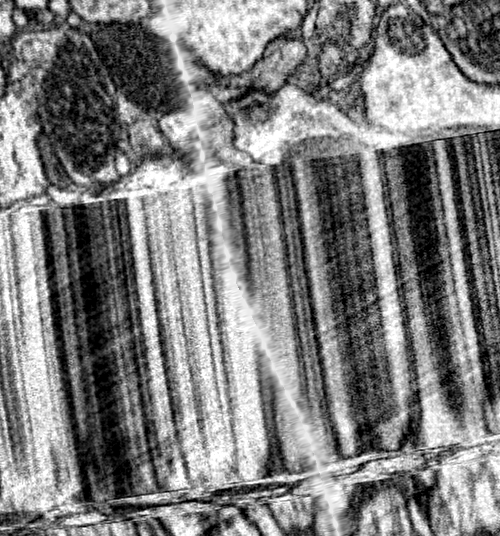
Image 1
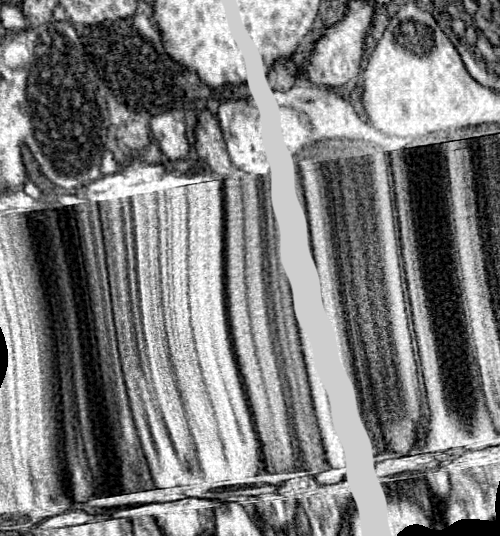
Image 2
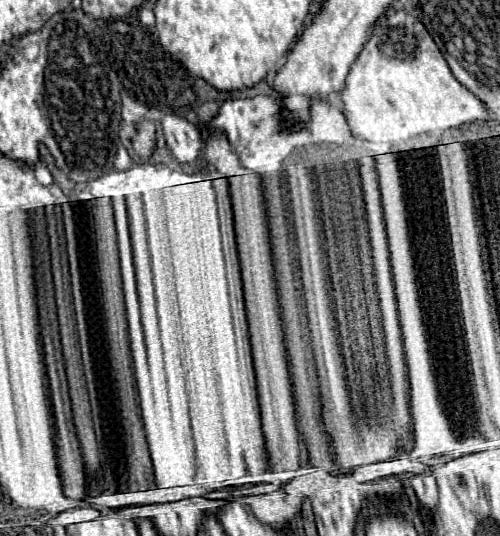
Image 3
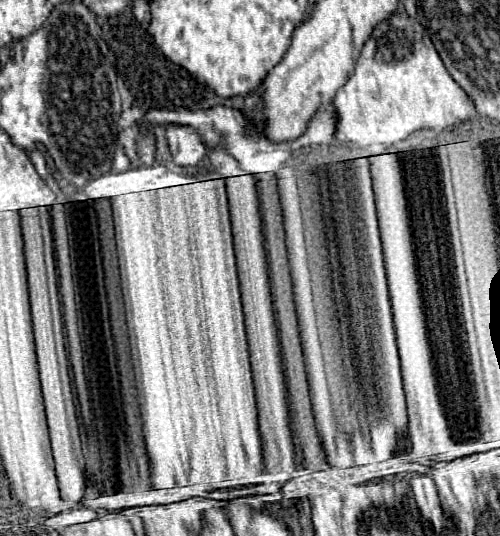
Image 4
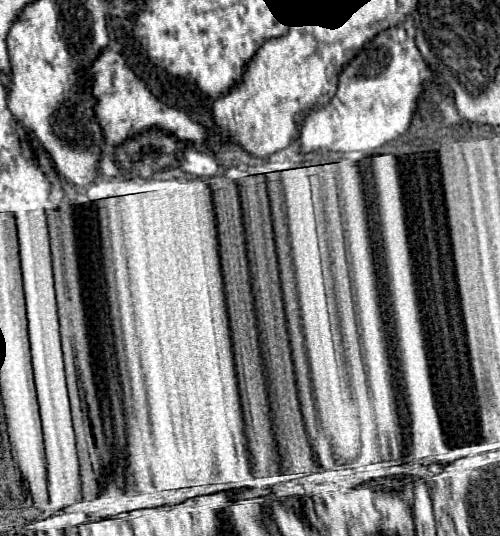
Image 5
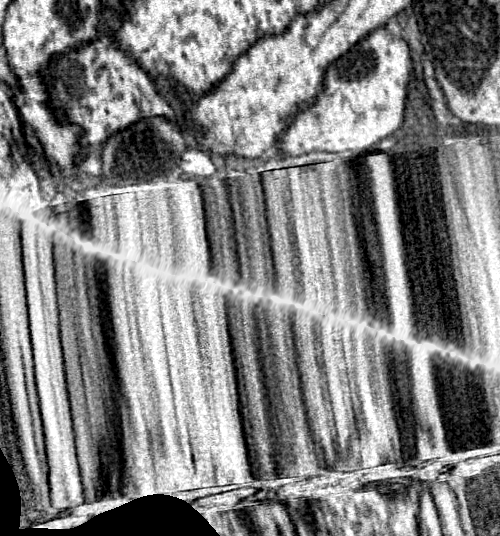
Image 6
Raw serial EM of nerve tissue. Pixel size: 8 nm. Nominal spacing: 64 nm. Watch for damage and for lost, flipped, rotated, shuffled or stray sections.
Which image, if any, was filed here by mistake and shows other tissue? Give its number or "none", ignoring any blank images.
none

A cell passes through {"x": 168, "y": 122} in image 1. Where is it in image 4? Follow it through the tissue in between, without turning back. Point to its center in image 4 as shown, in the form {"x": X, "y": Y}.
{"x": 186, "y": 146}

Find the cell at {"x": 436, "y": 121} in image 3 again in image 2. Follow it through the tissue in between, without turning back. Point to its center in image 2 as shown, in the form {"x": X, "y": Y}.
{"x": 415, "y": 84}

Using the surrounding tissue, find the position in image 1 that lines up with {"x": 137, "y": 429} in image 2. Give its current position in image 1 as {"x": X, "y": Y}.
{"x": 146, "y": 431}

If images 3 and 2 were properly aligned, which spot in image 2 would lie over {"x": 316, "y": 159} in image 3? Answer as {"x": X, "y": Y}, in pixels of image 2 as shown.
{"x": 326, "y": 155}

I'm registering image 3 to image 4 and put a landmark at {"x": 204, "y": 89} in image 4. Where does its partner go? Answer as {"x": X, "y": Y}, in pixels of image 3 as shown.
{"x": 204, "y": 89}

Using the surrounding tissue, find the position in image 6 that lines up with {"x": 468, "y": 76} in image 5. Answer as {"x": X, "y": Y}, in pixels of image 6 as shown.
{"x": 463, "y": 74}

